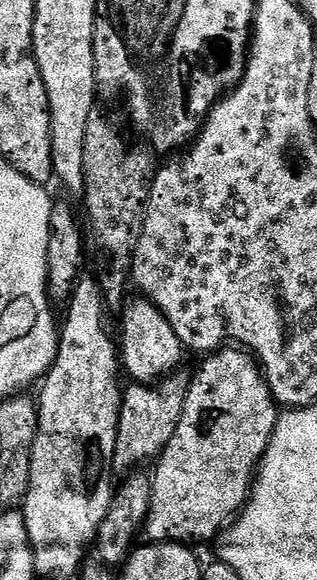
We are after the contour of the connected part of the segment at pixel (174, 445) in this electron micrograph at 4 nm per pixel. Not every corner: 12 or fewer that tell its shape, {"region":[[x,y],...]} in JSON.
{"region":[[249,351],[191,375],[154,466],[149,543],[219,539],[278,403]]}

